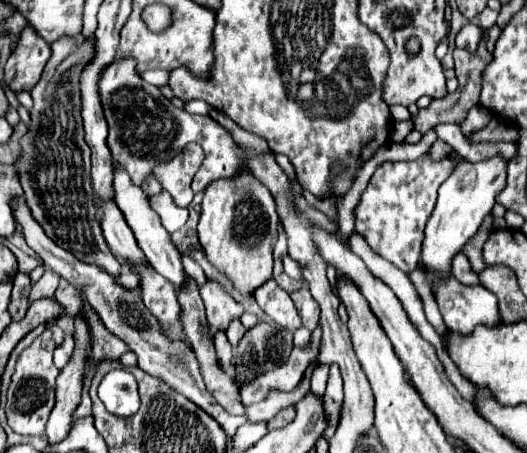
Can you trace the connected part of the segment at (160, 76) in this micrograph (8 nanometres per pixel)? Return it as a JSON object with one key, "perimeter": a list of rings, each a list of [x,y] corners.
{"perimeter":[[[145,71],[145,73],[141,73],[141,77],[143,77],[147,83],[161,87],[161,85],[167,85],[169,73],[167,73],[167,71]]]}

